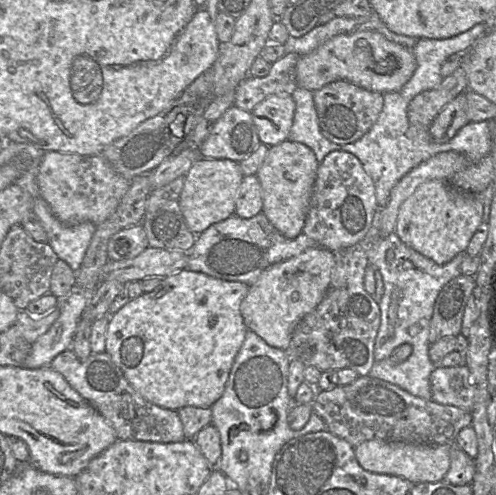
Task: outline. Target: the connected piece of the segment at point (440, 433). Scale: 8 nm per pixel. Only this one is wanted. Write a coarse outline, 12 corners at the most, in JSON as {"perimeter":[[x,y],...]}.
{"perimeter":[[369,375],[317,390],[313,412],[353,448],[453,443],[472,415]]}

